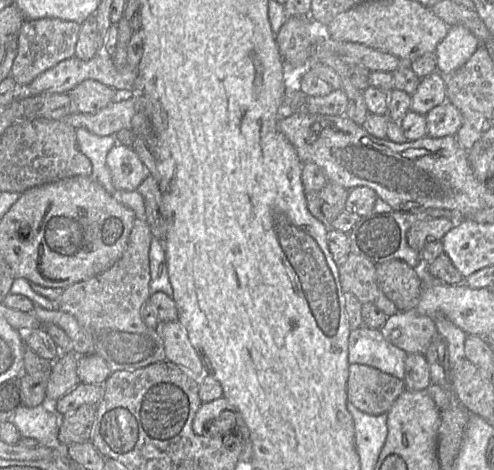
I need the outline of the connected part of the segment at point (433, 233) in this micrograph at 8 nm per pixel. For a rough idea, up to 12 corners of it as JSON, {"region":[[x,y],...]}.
{"region":[[444,217],[418,221],[407,242],[420,253],[442,240],[456,222]]}

